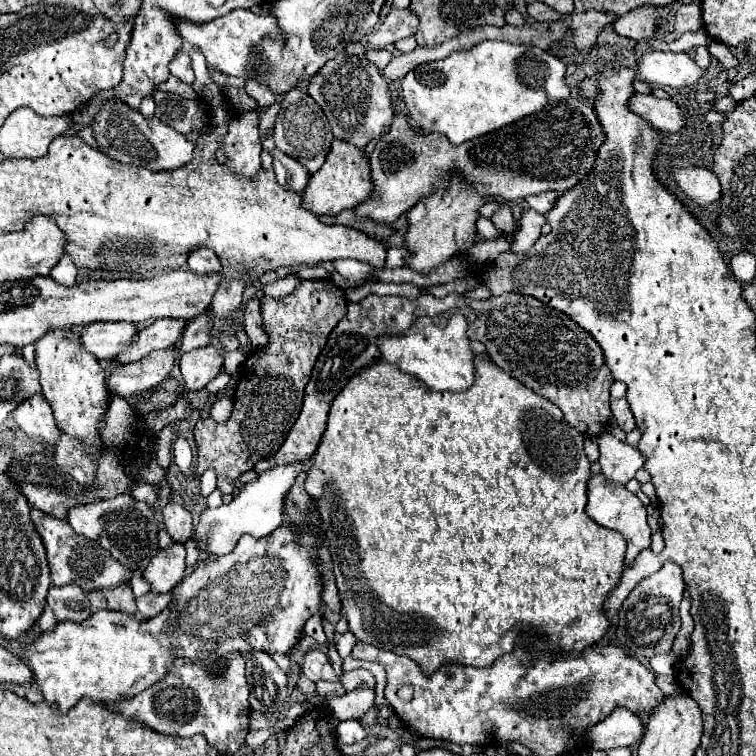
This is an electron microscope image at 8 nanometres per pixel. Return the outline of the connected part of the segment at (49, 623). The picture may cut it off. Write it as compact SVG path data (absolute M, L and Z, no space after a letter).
M45 606L45 610L41 612L41 616L37 618L37 626L45 632L45 630L49 630L49 628L53 628L57 624L57 620L55 620L55 616L53 616L53 612Z

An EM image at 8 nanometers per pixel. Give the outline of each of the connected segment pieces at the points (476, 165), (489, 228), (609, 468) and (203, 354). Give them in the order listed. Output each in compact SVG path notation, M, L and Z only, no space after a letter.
M573 96L549 100L541 112L459 146L453 146L441 134L417 136L407 122L407 114L395 112L391 132L383 136L371 152L375 194L359 204L355 212L359 218L393 224L421 198L427 198L437 190L447 190L451 174L459 176L479 194L499 196L503 200L521 200L547 190L565 192L589 174L603 140L605 136L593 108Z
M481 216L481 218L477 220L477 224L475 224L475 226L477 226L477 236L479 236L479 238L483 238L483 240L495 238L495 236L499 234L499 232L497 232L497 228L493 226L493 222L491 222L489 218L483 218L483 216Z
M611 432L597 436L597 440L601 452L599 464L605 478L617 484L627 484L635 476L635 472L645 464L645 456L637 448L629 446L627 442L621 442Z
M205 346L181 356L181 374L187 390L201 390L211 382L223 366L223 356L215 346Z

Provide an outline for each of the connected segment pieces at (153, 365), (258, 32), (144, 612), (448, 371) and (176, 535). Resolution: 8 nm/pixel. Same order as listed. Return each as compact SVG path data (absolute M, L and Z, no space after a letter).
M173 348L155 350L139 362L117 366L109 374L107 388L121 396L133 396L157 386L173 370L173 362L175 362L173 354L175 354Z
M233 10L225 16L219 16L215 20L209 22L189 22L189 20L181 20L181 18L173 18L175 30L177 34L191 46L195 46L207 60L209 68L215 68L223 74L229 76L241 76L241 78L249 78L253 74L253 64L255 64L255 54L253 54L253 46L261 44L263 36L269 34L275 40L281 40L279 28L277 28L277 20L269 14L269 16L257 16L251 10Z
M161 594L161 596L141 596L137 598L137 608L139 608L139 616L143 618L153 618L157 614L161 614L169 604L173 602L171 594Z
M453 314L445 328L435 326L429 318L417 318L409 332L393 334L393 336L379 336L377 348L381 350L381 358L399 366L401 372L417 376L423 380L431 390L449 390L461 392L467 390L475 380L475 364L473 364L473 350L467 338L467 320L463 314Z
M169 502L163 508L163 518L165 518L167 532L171 534L171 538L175 542L185 544L191 538L191 534L193 534L193 518L191 518L191 512L189 512L189 508L185 504Z

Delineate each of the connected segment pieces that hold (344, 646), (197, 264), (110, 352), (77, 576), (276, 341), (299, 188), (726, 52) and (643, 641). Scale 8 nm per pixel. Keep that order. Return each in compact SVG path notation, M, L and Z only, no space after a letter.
M345 632L345 634L335 634L335 642L337 642L337 650L339 650L339 656L345 658L351 654L353 646L357 644L357 638L351 634L351 632Z
M197 248L193 254L189 254L187 264L195 274L217 274L217 272L221 272L219 258L215 256L213 250L207 250L207 248Z
M93 322L83 326L79 336L83 348L91 352L99 360L111 360L117 352L129 346L129 340L137 334L135 324L109 324L109 322Z
M33 508L33 522L37 524L37 532L41 534L41 540L45 544L51 568L51 580L55 586L79 584L85 592L89 592L95 588L113 588L121 582L129 582L131 572L127 568L121 568L121 564L117 564L109 556L109 552L105 552L95 540L75 534L75 530L69 526L67 520L57 520L55 516L49 516Z
M301 280L295 288L295 292L283 296L283 298L271 298L261 296L261 316L263 316L263 330L267 332L267 346L253 350L251 356L241 364L239 368L239 382L233 396L233 414L225 424L219 424L215 420L199 420L193 428L195 440L197 440L197 468L195 478L201 478L201 474L209 468L217 472L217 488L223 494L231 494L235 488L235 480L251 470L261 458L273 456L281 444L285 442L291 426L295 424L301 406L303 406L303 390L309 382L311 368L323 350L327 336L337 326L341 316L347 312L345 294L339 286L335 286L331 280Z
M277 148L271 152L273 157L273 168L275 168L275 174L277 174L277 182L283 186L283 188L289 188L293 192L303 192L305 186L309 184L309 170L293 160L291 156L279 152Z
M712 41L708 47L710 56L715 57L725 67L736 67L738 60L731 51L721 42Z
M665 562L665 566L649 578L643 578L629 598L623 602L619 610L617 622L617 640L623 648L627 648L635 658L651 658L655 654L663 654L671 650L671 644L681 630L679 618L679 602L683 598L685 582L681 574L681 566L675 562Z

